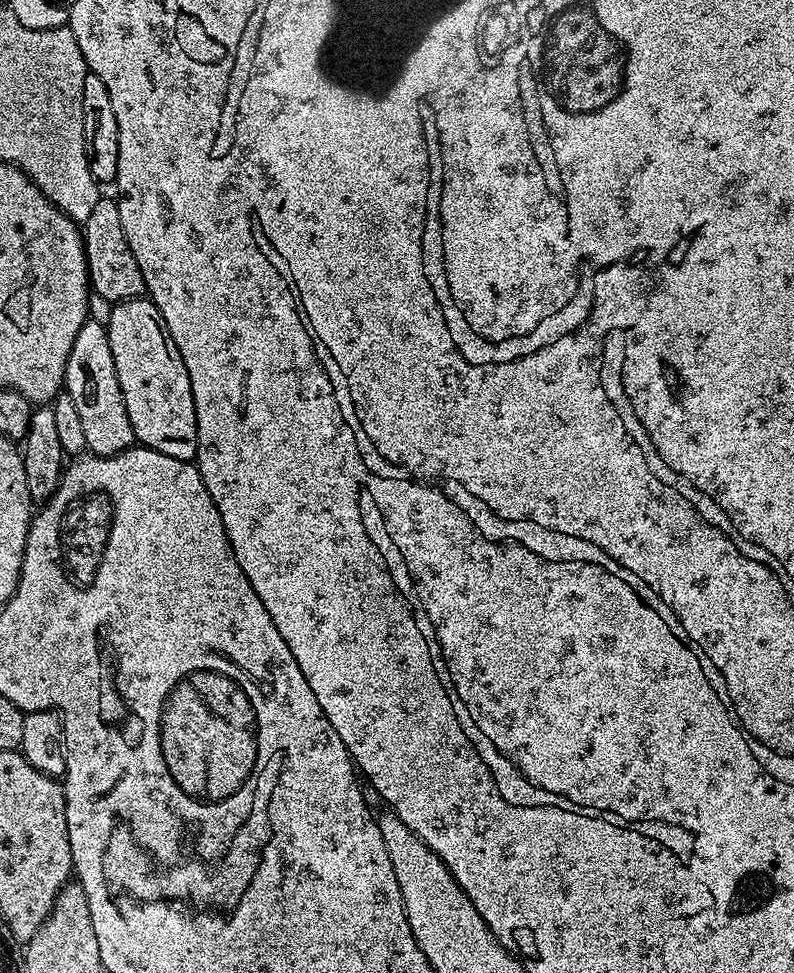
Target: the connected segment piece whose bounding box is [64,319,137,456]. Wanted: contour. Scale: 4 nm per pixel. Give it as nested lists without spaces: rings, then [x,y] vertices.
[[[87,319],[66,362],[64,388],[74,398],[74,406],[82,418],[82,431],[86,433],[86,446],[93,456],[113,456],[137,443],[134,426],[130,426],[130,414],[126,414],[126,402],[122,398],[122,386],[118,386],[118,374],[114,370],[114,354],[110,354],[110,338],[107,327]]]

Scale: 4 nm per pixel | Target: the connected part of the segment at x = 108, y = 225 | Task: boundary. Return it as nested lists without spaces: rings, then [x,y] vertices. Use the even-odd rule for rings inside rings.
[[[108,194],[101,195],[100,201],[90,210],[90,218],[82,226],[84,248],[88,253],[88,271],[90,288],[113,306],[127,300],[138,300],[145,295],[142,270],[138,270],[138,261],[130,254],[130,242],[126,242],[126,233],[122,231],[120,205]]]

